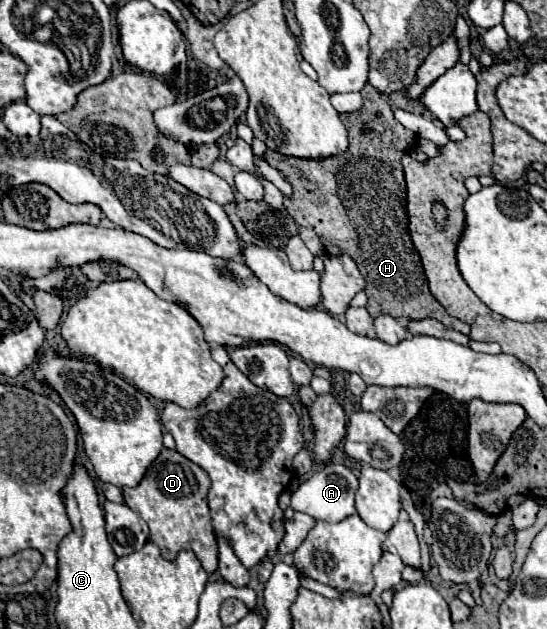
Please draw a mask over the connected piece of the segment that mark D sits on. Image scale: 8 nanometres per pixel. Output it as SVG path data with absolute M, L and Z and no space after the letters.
M163 449L147 469L141 483L137 487L123 489L123 497L125 505L139 513L149 525L149 541L159 545L163 559L173 561L181 549L191 549L201 561L201 567L207 573L213 573L217 567L217 541L213 537L207 491L209 477L199 465L177 451Z

